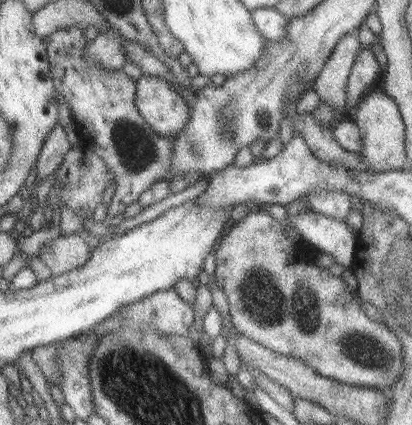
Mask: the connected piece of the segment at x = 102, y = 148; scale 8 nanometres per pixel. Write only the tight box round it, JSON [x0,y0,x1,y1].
[45,25,172,221]

